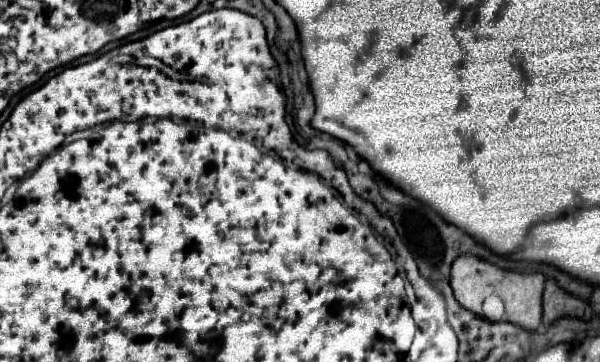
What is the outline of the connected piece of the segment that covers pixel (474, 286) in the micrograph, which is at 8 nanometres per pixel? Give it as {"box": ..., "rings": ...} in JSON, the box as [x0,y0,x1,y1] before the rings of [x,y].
{"box":[450,256,544,330],"rings":[[[460,256],[452,264],[450,286],[454,290],[456,300],[462,308],[474,312],[476,316],[482,314],[482,302],[490,294],[498,294],[506,304],[506,316],[510,324],[522,326],[524,330],[536,330],[542,322],[542,290],[544,290],[544,276],[542,274],[518,274],[500,270],[498,266],[484,262],[476,256]]]}

